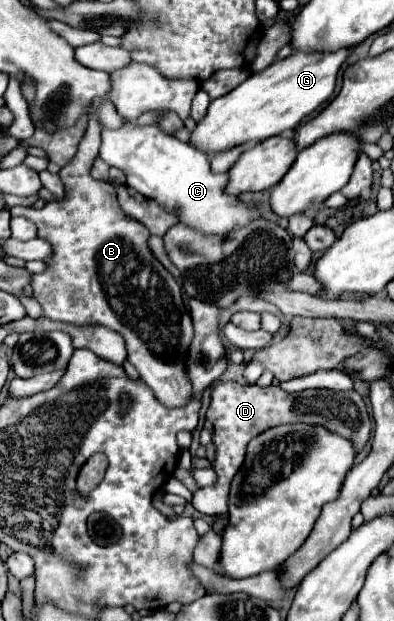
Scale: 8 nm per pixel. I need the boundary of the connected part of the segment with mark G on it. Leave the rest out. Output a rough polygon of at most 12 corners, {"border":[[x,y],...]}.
{"border":[[349,50],[293,52],[211,100],[189,144],[213,154],[291,132]]}

